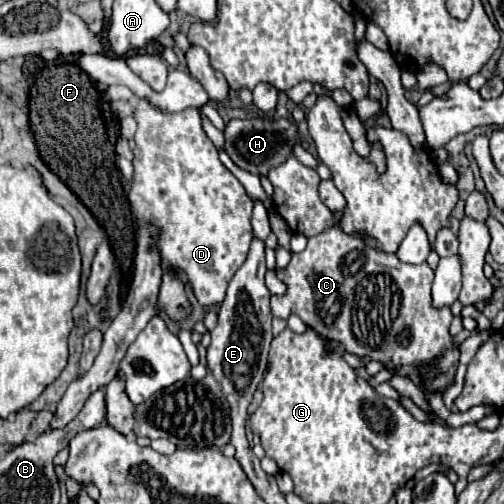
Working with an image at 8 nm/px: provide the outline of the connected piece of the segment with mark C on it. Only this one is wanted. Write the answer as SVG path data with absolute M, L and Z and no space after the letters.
M320 233L318 239L308 239L308 249L302 253L292 253L292 261L278 277L288 285L284 297L272 295L272 315L286 319L290 313L296 313L306 325L312 325L322 337L338 341L344 349L358 357L370 357L382 361L388 369L396 369L400 365L418 365L424 361L434 361L444 373L434 379L432 389L444 391L448 383L452 383L456 373L456 363L460 353L452 351L452 335L448 333L452 313L448 307L434 309L430 305L430 285L434 279L434 271L428 263L422 265L406 265L400 263L396 255L382 253L376 247L370 247L362 239L348 237L346 233Z

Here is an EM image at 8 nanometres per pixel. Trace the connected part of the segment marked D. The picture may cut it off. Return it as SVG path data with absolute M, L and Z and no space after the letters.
M142 99L134 101L134 119L138 131L134 135L134 181L128 189L130 205L138 221L154 223L162 229L160 253L164 267L180 269L196 299L202 305L220 305L226 295L226 285L236 269L246 261L250 239L252 239L252 199L242 183L220 163L214 143L208 139L200 125L200 111L190 107L182 113L160 113L150 109Z

